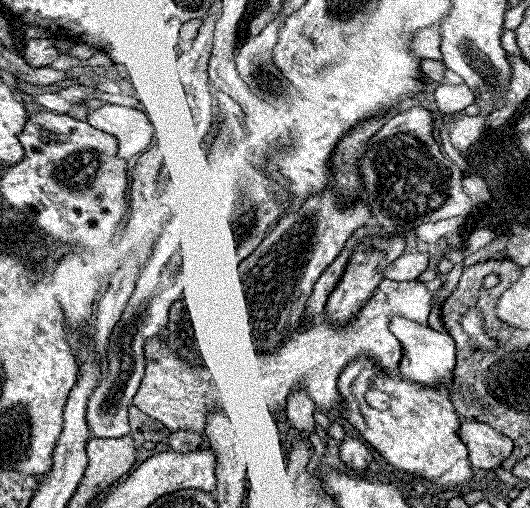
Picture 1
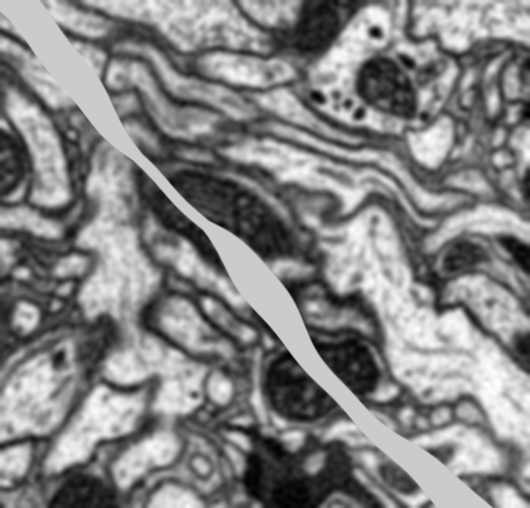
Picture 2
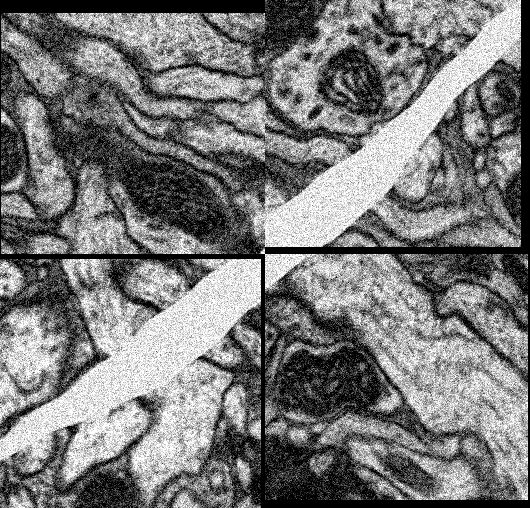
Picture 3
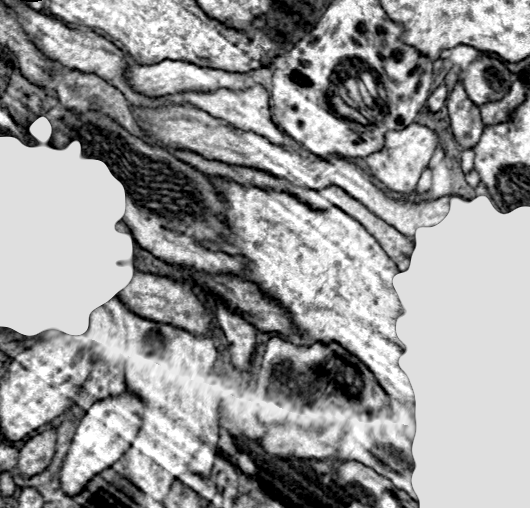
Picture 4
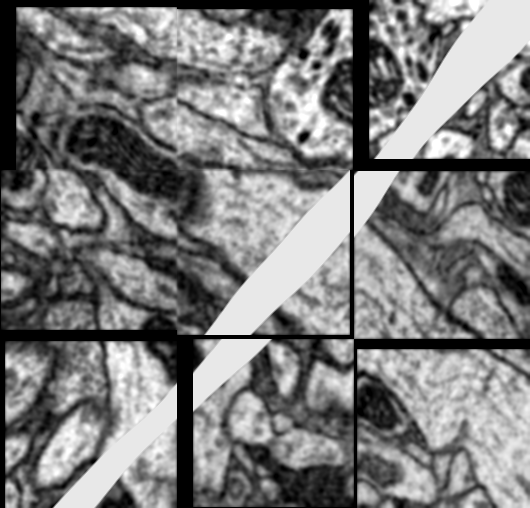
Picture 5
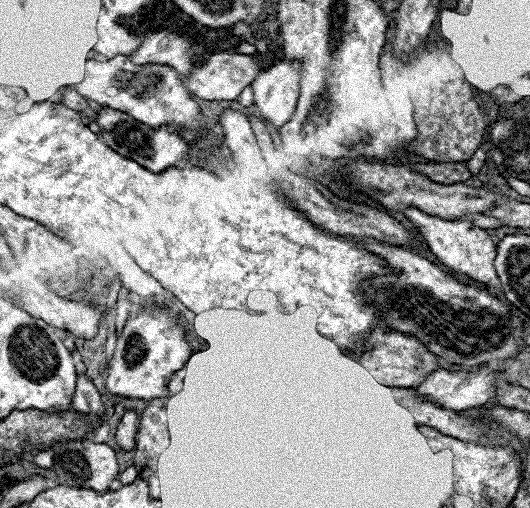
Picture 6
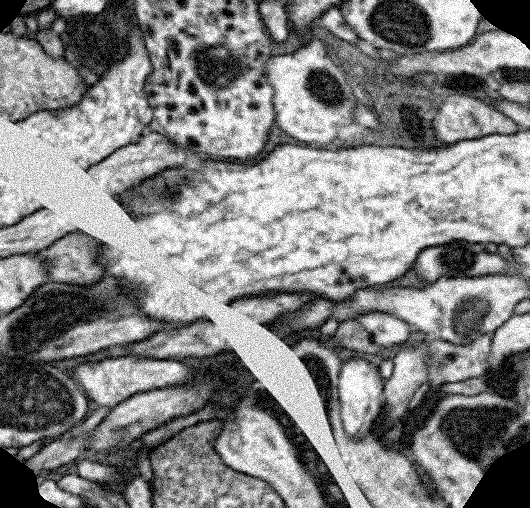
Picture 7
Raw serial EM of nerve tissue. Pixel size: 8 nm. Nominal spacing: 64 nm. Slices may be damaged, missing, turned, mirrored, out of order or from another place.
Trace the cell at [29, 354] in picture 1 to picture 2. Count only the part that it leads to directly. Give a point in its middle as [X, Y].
[191, 12]

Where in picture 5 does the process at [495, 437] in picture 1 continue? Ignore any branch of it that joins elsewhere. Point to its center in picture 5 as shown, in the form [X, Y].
[13, 450]

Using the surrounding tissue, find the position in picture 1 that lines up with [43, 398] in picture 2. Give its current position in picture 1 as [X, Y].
[424, 430]

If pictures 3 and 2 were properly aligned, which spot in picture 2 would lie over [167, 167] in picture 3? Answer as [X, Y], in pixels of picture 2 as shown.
[183, 168]

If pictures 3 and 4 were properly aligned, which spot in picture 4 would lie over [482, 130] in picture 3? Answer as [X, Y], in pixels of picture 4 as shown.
[472, 123]

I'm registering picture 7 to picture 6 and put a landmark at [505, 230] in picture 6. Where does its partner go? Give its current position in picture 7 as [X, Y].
[84, 416]

